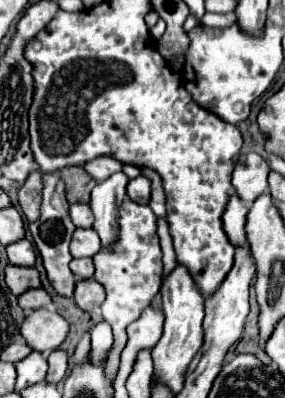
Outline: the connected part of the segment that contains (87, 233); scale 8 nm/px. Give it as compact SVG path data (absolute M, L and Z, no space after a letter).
M77 228L73 232L71 240L71 252L75 258L83 256L95 256L97 250L101 248L101 240L93 228Z

